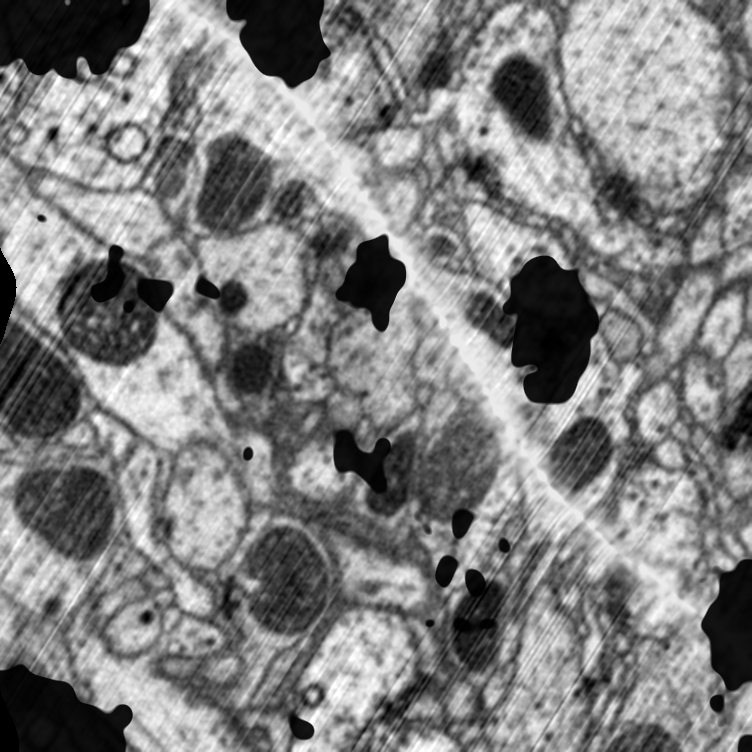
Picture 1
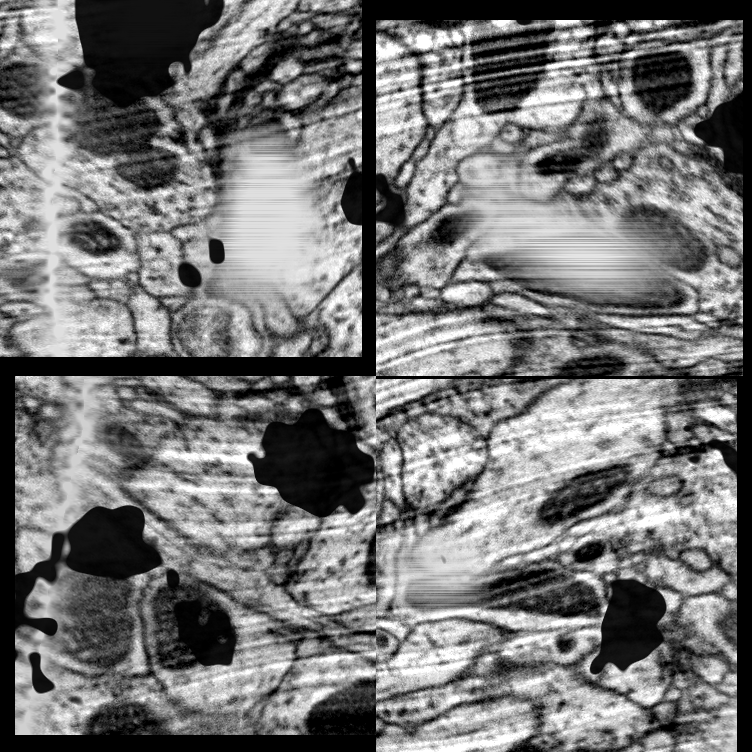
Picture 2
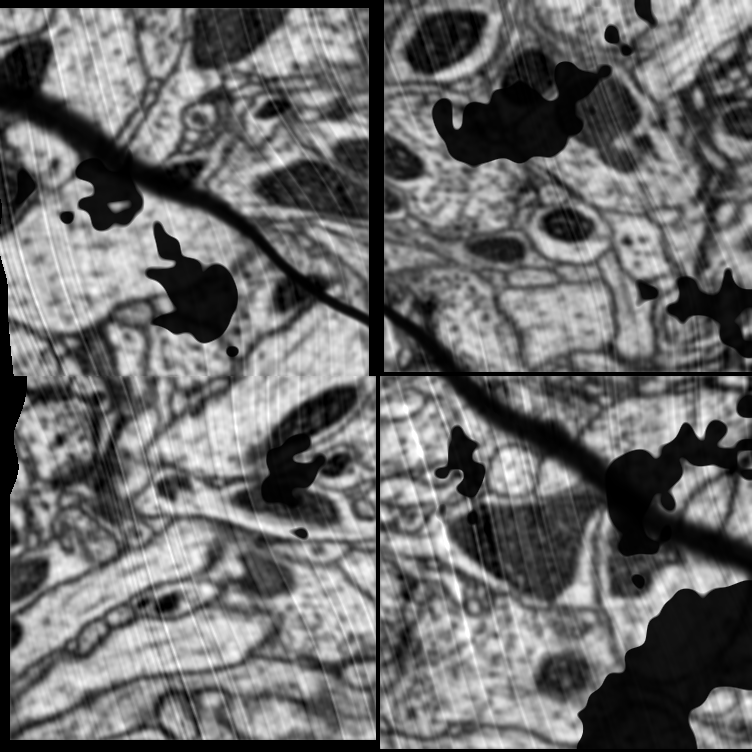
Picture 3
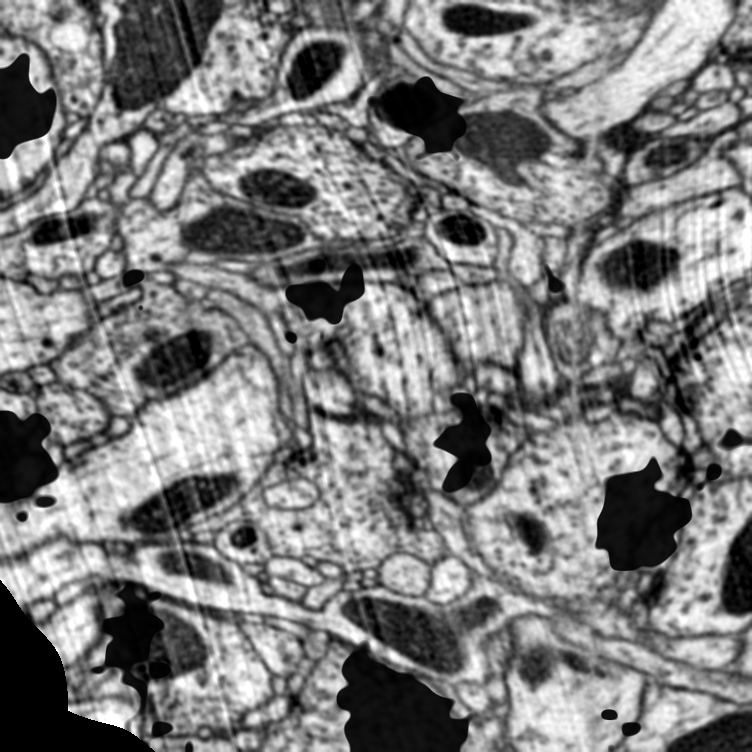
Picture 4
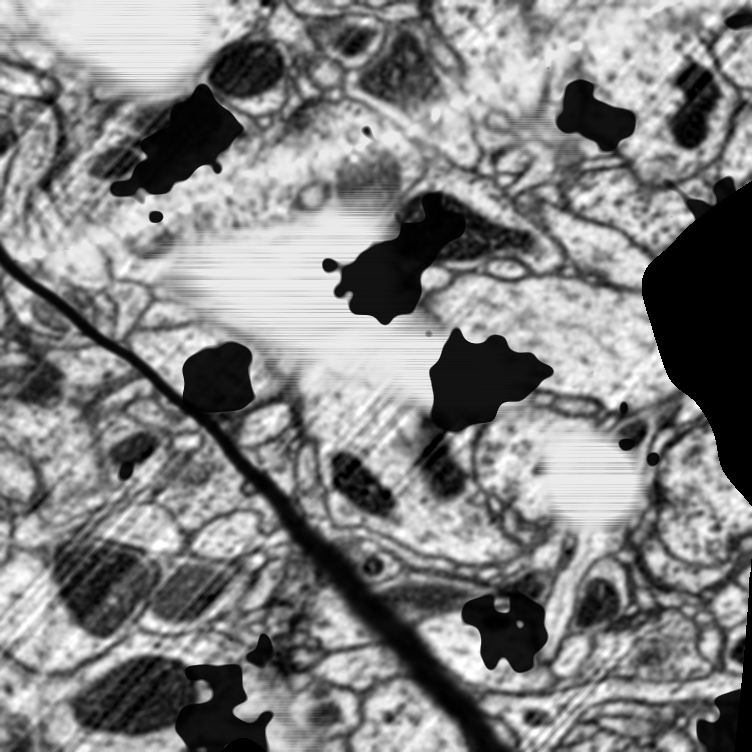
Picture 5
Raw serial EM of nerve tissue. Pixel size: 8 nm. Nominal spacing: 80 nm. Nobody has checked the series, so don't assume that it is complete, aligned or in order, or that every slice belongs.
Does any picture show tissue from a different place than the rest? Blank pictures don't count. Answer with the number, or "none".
1

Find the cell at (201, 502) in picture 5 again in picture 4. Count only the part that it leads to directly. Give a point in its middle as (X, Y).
(362, 517)

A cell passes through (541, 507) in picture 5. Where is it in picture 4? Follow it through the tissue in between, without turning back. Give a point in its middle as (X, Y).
(68, 414)

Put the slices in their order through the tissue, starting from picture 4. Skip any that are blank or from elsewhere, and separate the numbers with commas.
4, 3, 2, 5

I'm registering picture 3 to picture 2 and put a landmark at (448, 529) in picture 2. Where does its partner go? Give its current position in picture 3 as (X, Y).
(206, 424)

